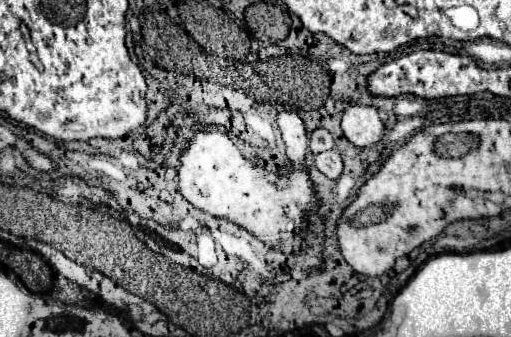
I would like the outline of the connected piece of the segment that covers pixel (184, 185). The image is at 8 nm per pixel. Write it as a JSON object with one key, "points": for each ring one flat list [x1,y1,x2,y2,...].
{"points":[[281,110,277,114,277,124,285,143,287,158,293,164,291,172,275,176,261,166,243,162,243,158,239,158,237,146,229,136,217,130,197,130,179,158,179,190,195,208,201,208,219,218,229,218,245,230,253,232,265,244,273,248,283,248,285,252,293,252,301,246,299,234,303,230,305,212,309,212,317,204,315,190,309,182,307,172,303,170,308,147,313,154,331,150,333,136,325,128,315,128,308,141,305,124,301,116,293,110]]}

